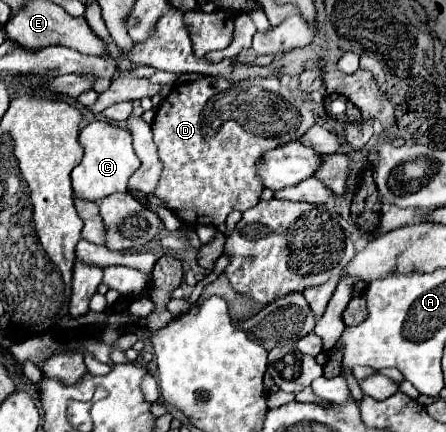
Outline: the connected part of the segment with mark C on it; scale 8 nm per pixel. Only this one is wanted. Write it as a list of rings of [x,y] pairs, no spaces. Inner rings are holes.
[[[93,121],[81,129],[79,137],[81,137],[79,141],[83,141],[85,155],[71,173],[75,195],[83,197],[83,199],[99,201],[105,195],[111,195],[117,191],[127,191],[127,179],[141,163],[131,145],[131,141],[133,141],[131,131],[111,125],[107,121]]]

